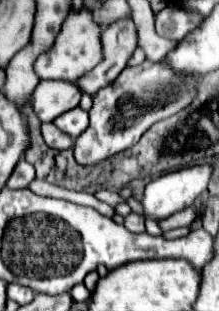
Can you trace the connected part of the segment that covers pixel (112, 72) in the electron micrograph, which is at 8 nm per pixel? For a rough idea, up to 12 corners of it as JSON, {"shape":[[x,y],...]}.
{"shape":[[133,20],[101,32],[103,62],[75,80],[91,96],[119,76],[133,50]]}

